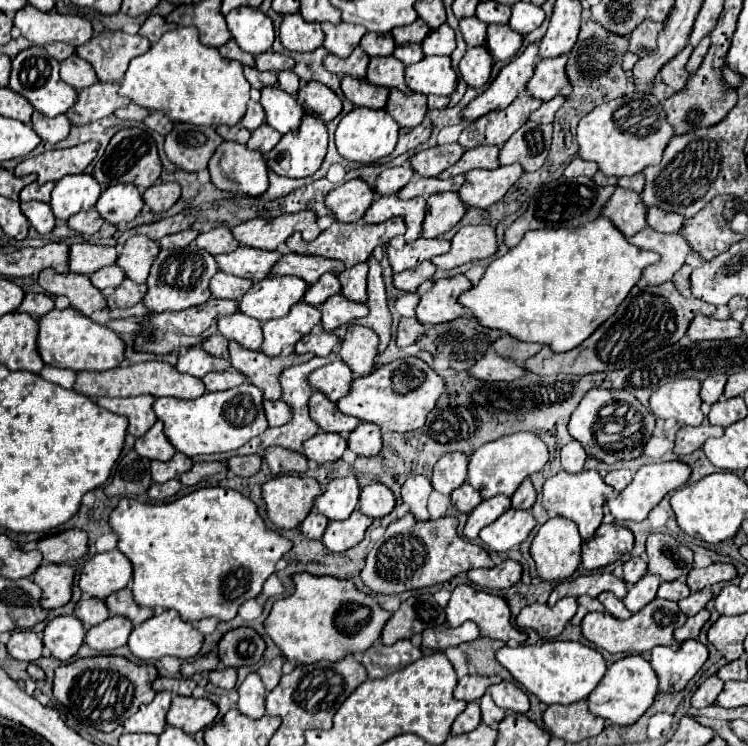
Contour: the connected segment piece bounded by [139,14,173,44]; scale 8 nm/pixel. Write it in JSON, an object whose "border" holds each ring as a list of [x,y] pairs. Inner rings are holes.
{"border":[[[151,14],[151,16],[147,18],[147,22],[141,26],[139,34],[145,36],[151,44],[155,44],[155,42],[157,42],[167,30],[171,30],[171,28],[173,28],[173,24],[167,24],[163,16],[159,16],[159,14]]]}

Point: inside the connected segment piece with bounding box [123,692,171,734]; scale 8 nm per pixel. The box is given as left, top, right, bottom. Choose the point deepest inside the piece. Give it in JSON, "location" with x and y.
{"location":[151,717]}

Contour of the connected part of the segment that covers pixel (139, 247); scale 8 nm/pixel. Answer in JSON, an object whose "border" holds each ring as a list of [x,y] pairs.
{"border":[[[133,236],[125,242],[123,252],[117,258],[117,266],[135,282],[145,282],[149,268],[159,254],[159,244],[147,236]]]}

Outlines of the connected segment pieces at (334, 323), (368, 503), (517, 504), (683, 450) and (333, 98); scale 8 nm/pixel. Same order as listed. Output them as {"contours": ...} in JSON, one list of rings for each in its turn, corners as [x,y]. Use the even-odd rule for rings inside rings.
{"contours":[[[[337,294],[337,296],[329,298],[325,304],[321,304],[321,312],[323,312],[323,318],[321,318],[323,328],[327,332],[333,332],[335,328],[339,328],[351,320],[367,316],[369,308],[363,302],[351,302],[343,294]]],[[[369,484],[359,494],[357,508],[371,518],[387,516],[395,506],[395,496],[385,484]]],[[[527,478],[527,480],[523,480],[519,484],[515,494],[511,496],[511,508],[515,508],[515,510],[529,510],[533,506],[533,502],[535,502],[535,496],[537,496],[535,488],[533,488],[531,480]]],[[[703,424],[701,426],[683,426],[677,432],[673,452],[677,456],[691,454],[691,452],[699,450],[705,444],[707,438],[721,436],[721,434],[723,434],[723,428],[721,426],[711,426],[711,424],[707,424],[707,426],[703,426]]],[[[307,82],[299,94],[297,94],[299,104],[305,108],[307,114],[313,114],[321,118],[323,122],[333,120],[341,112],[341,100],[339,96],[323,86],[321,82]]]]}

